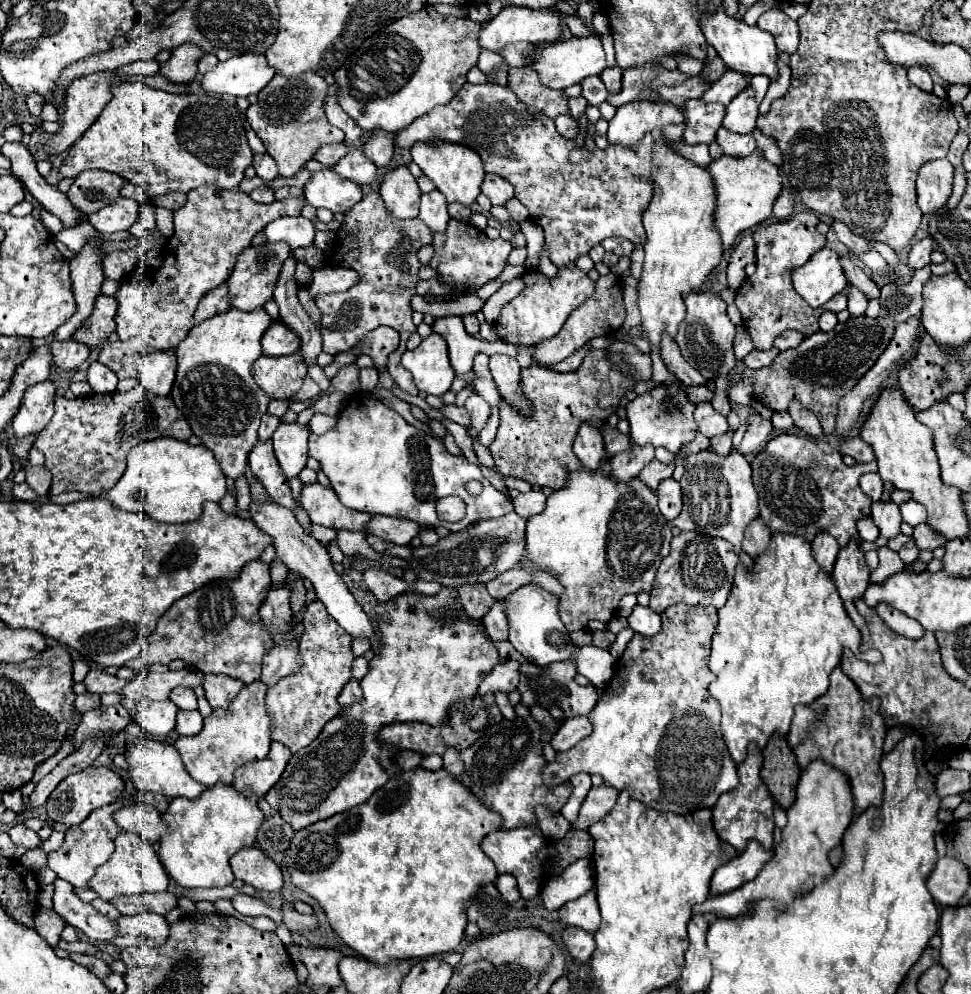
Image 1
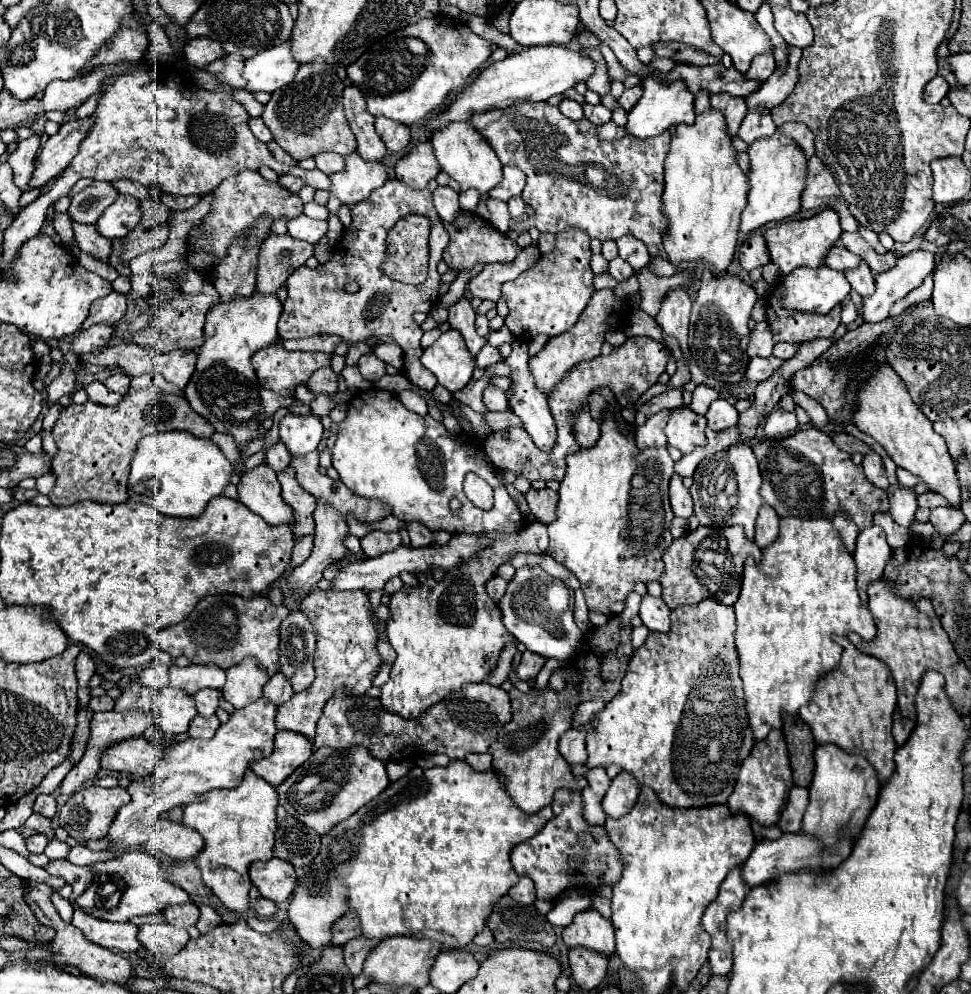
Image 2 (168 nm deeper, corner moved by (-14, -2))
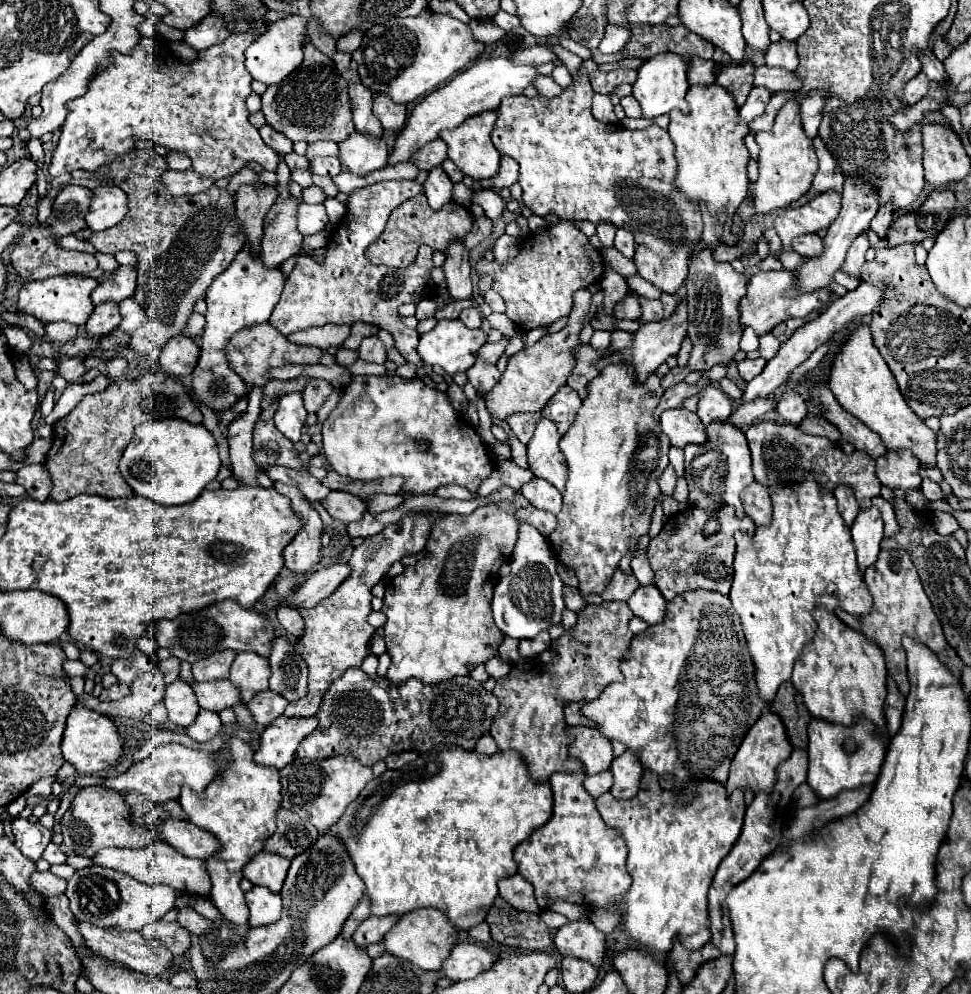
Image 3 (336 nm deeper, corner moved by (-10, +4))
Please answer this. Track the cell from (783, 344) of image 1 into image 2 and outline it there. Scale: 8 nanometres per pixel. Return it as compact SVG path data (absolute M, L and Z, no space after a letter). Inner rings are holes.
M778 343L778 345L774 345L774 351L772 351L772 355L774 357L780 357L780 359L790 359L790 357L794 357L796 355L796 351L798 351L798 345L790 345L790 343Z

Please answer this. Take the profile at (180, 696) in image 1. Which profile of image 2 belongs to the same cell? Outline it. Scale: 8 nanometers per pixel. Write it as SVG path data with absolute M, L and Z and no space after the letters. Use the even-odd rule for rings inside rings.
M200 689L194 699L196 699L196 709L202 717L210 717L216 713L218 709L218 701L220 701L220 691L218 689Z

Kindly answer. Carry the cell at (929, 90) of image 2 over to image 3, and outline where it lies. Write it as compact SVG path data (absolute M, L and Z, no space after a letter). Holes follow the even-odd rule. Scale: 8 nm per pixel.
M918 73L914 79L910 79L906 85L904 85L904 95L902 99L908 103L908 105L914 105L918 103L922 97L926 97L930 89L930 79L926 79L924 73Z

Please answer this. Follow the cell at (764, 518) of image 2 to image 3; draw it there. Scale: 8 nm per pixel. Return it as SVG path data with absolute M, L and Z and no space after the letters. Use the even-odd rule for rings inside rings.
M750 483L746 491L742 491L742 503L746 509L746 515L756 523L756 527L770 525L772 519L772 503L770 503L770 491L760 483Z

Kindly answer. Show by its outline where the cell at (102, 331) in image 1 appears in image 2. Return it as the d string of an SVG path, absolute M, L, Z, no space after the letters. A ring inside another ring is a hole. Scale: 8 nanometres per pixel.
M112 291L110 295L92 303L90 315L84 321L82 329L88 329L90 325L96 325L96 323L114 325L116 321L120 321L124 317L124 313L126 313L126 295Z

